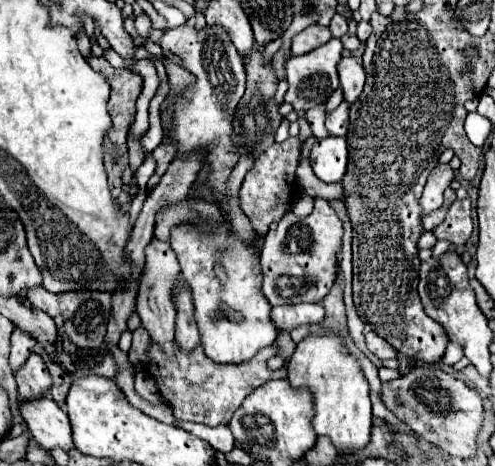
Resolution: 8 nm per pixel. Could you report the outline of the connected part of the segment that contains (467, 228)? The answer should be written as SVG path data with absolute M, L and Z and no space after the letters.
M469 197L467 199L457 199L449 207L445 221L439 227L435 227L433 233L437 235L437 239L447 239L453 245L467 243L467 239L471 237L471 231L473 231L471 209Z

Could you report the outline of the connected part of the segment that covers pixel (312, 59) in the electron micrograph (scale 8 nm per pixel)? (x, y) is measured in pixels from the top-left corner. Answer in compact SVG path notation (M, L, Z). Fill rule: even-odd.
M331 39L325 45L317 47L315 51L309 51L299 57L291 57L287 61L287 81L289 89L283 97L285 103L291 103L295 111L307 111L319 103L325 103L331 93L339 87L339 77L337 77L337 63L341 59L343 45L339 39Z

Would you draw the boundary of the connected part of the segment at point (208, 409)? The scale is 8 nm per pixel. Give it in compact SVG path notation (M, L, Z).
M149 339L147 373L149 373L149 377L153 377L161 397L173 409L173 415L177 419L203 423L203 425L209 425L209 427L217 427L221 423L229 423L231 421L233 413L241 407L243 399L253 389L257 389L265 381L283 379L287 375L285 369L271 371L267 367L267 359L277 355L277 349L279 349L279 345L275 341L271 347L261 349L255 357L251 357L251 361L245 361L243 365L219 365L219 363L211 361L203 353L201 345L197 345L193 351L183 351L175 343L175 353L171 357L167 357L163 353L163 349L159 349L155 345L155 341Z

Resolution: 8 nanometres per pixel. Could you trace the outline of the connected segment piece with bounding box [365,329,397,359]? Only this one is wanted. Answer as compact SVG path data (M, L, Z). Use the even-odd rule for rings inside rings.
M367 329L365 339L367 339L369 351L371 351L375 357L379 357L379 359L395 359L395 357L397 357L397 351L395 351L385 339L381 339L379 335L375 335L371 329Z

